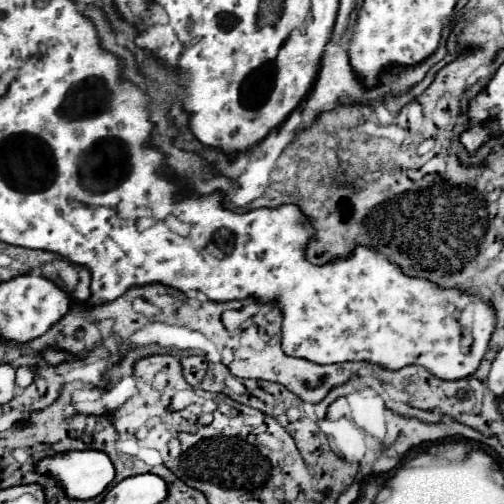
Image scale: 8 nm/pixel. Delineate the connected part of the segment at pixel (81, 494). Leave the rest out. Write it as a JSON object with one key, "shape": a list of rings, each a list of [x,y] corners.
{"shape":[[[85,449],[85,451],[69,451],[69,453],[59,453],[55,457],[47,457],[43,461],[39,461],[37,465],[39,473],[51,473],[65,489],[67,497],[71,499],[93,499],[99,493],[103,493],[107,489],[107,485],[115,479],[115,467],[111,463],[111,459],[97,449]]]}

